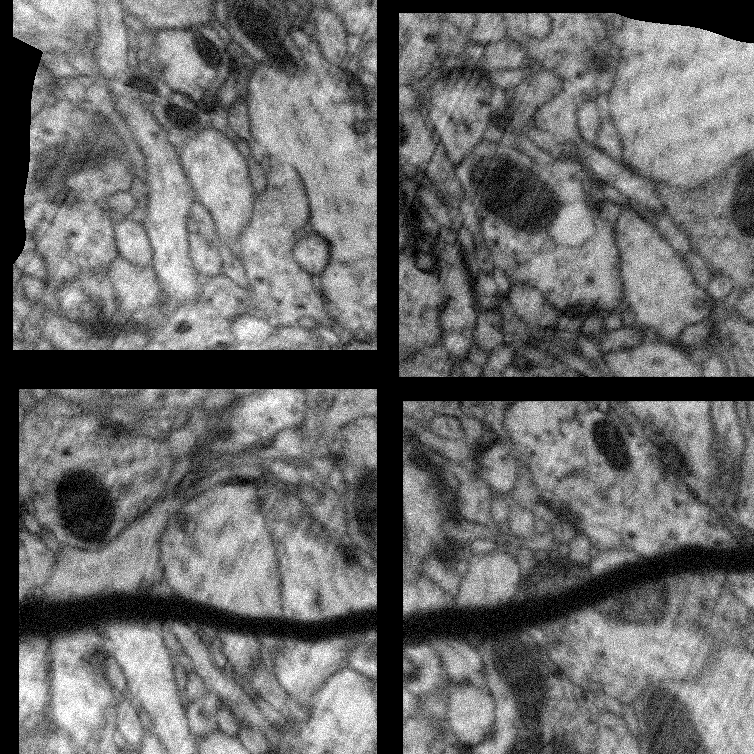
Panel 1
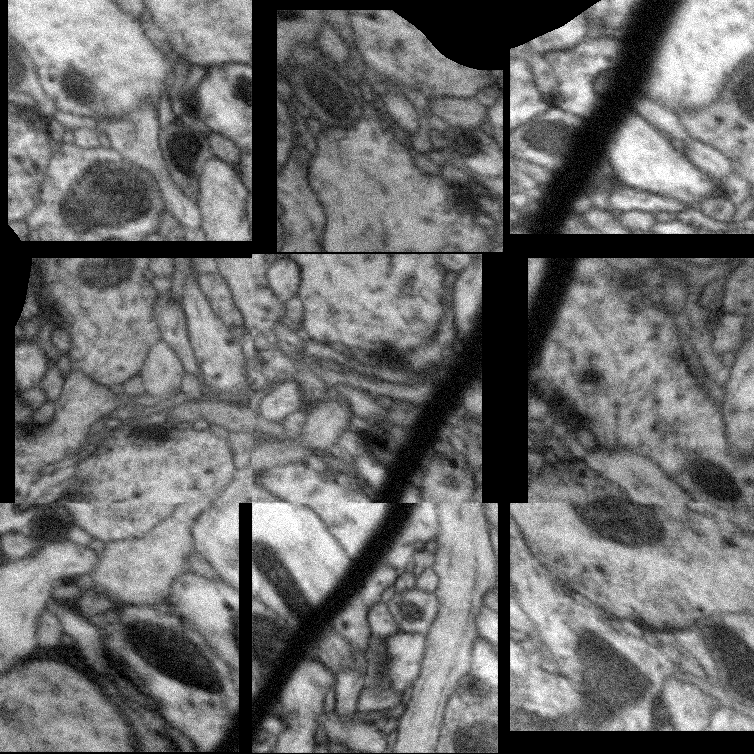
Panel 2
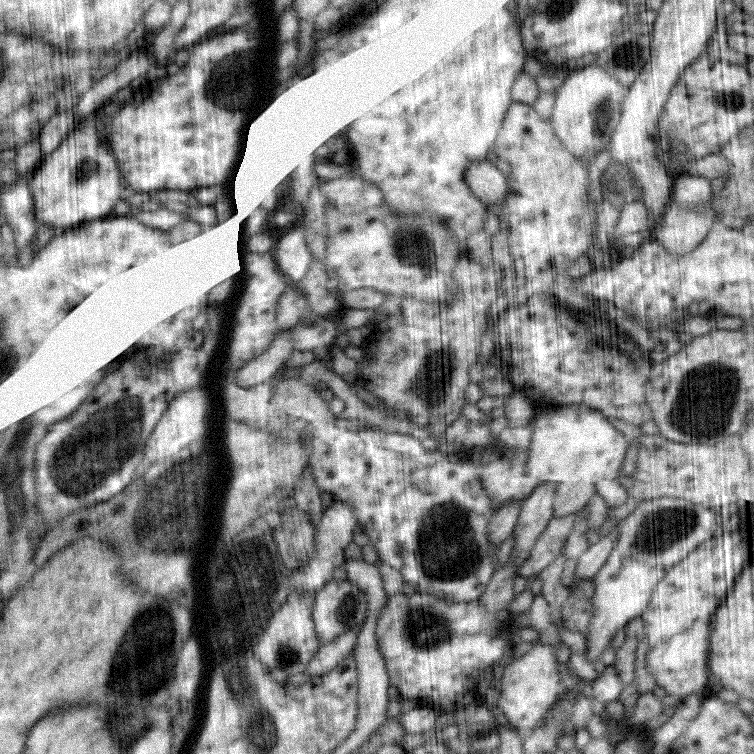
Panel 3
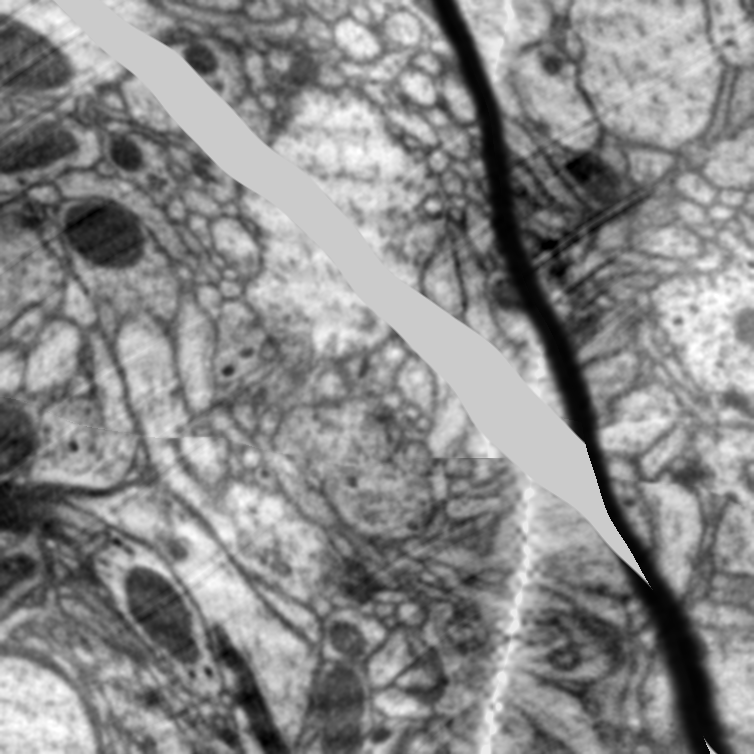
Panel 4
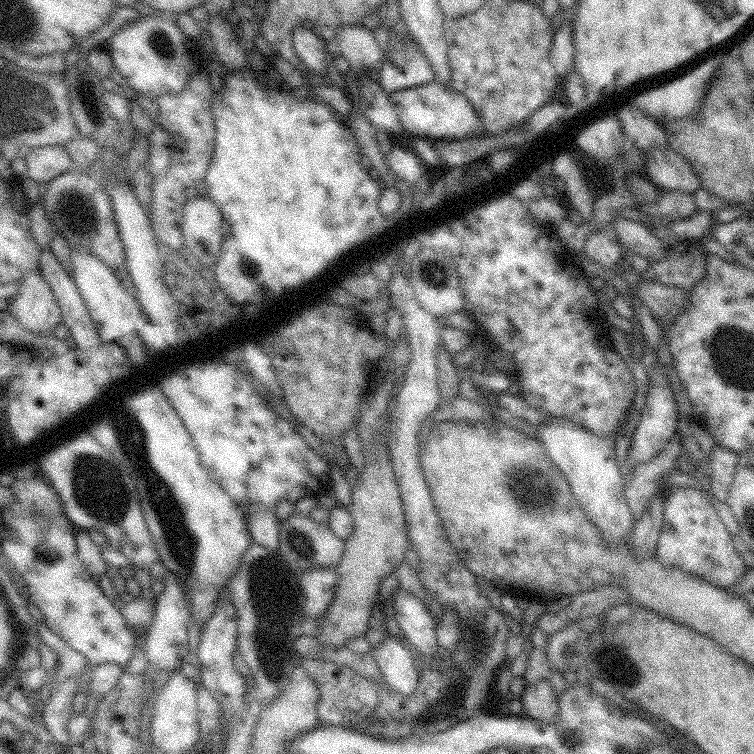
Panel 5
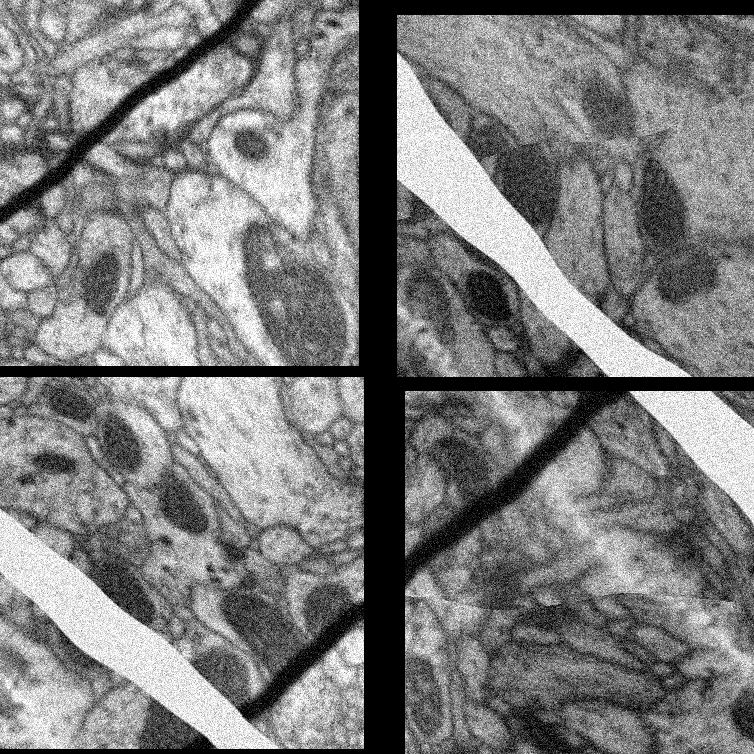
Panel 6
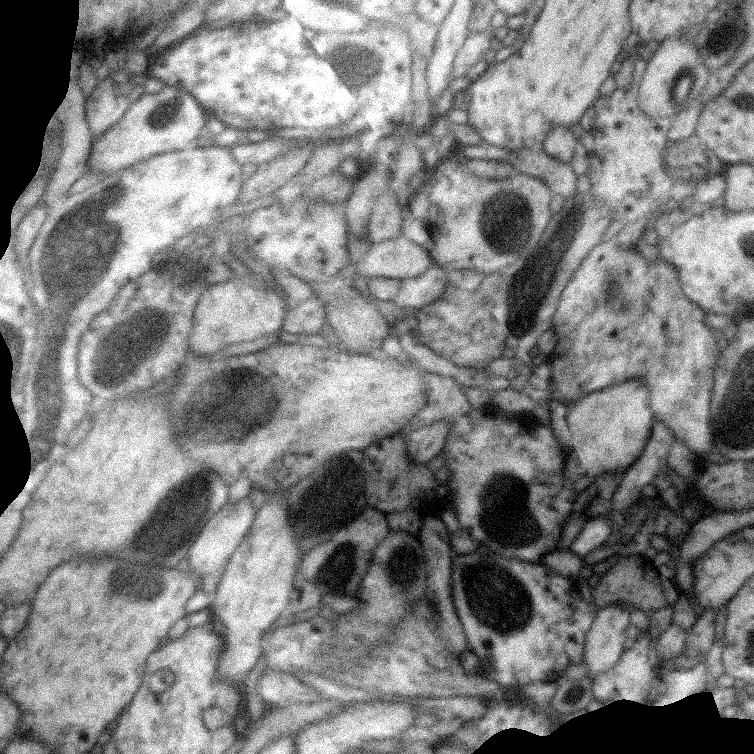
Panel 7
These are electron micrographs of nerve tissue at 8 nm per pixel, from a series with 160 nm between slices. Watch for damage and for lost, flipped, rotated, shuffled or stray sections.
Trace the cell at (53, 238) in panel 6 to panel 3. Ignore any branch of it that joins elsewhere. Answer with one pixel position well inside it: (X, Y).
(291, 254)

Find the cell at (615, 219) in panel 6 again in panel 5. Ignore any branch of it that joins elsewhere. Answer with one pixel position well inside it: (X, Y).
(539, 701)

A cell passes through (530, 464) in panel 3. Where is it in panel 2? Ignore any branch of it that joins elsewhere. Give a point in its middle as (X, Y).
(269, 540)

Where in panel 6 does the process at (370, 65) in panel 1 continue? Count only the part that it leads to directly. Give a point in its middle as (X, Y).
(316, 400)

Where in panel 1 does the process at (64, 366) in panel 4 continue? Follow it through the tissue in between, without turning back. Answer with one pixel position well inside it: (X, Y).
(136, 289)

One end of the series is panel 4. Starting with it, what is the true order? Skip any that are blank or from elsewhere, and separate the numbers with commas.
4, 5, 2, 1, 3, 7, 6

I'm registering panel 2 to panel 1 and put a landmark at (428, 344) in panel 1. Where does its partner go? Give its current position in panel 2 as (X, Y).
(411, 300)

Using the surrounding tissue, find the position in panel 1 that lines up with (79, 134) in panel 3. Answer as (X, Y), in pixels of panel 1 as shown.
(667, 248)

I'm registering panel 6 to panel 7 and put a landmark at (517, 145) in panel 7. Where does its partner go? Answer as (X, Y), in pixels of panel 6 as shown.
(325, 553)

